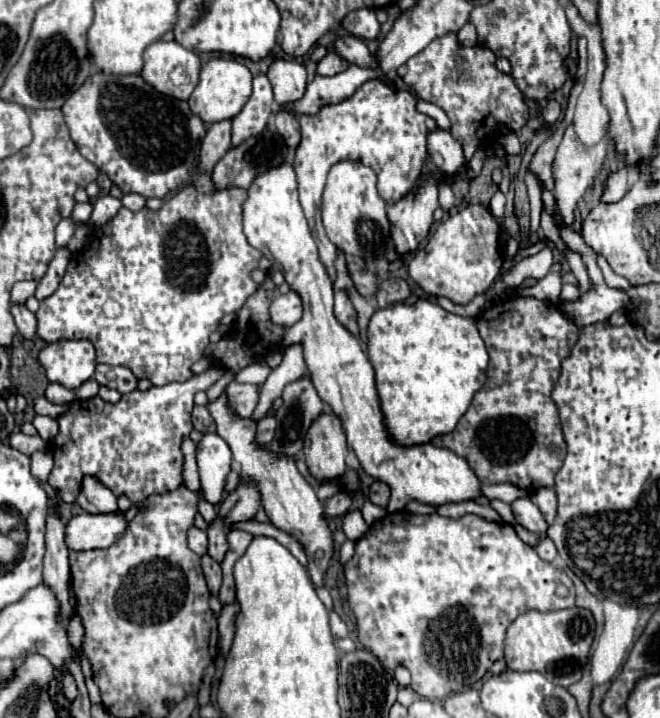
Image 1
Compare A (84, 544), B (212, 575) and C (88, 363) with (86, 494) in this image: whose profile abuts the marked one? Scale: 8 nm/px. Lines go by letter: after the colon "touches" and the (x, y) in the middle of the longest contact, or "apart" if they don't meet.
A: touches (98, 513)
B: apart
C: apart

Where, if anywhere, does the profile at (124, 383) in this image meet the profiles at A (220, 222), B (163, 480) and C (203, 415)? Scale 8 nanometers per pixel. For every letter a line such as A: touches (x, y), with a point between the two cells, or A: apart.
A: touches (121, 365)
B: touches (129, 392)
C: apart

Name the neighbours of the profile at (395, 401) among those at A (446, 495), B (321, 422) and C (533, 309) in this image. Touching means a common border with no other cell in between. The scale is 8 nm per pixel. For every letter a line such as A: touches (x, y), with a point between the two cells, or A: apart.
A: touches (380, 406)
B: apart
C: touches (479, 388)

